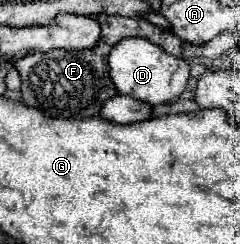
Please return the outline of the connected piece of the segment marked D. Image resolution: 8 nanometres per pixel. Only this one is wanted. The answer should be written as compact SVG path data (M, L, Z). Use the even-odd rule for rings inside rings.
M144 38L120 40L112 48L112 52L108 56L108 64L110 64L110 76L120 94L134 96L152 106L176 100L186 90L186 82L190 76L190 66L186 64L184 58L170 56L164 52L164 48L158 48L156 44L152 44L150 40L144 40Z

